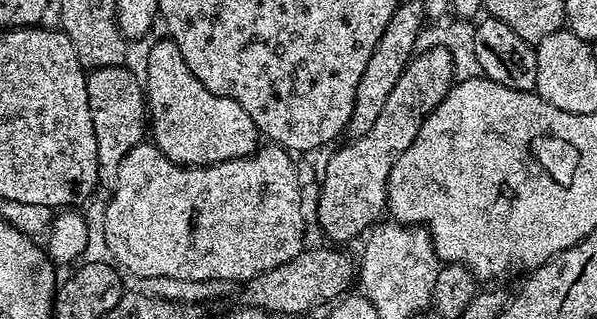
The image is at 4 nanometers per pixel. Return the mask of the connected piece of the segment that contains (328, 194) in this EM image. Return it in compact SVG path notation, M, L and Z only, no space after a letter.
M436 45L427 49L429 50L416 54L410 64L404 66L401 78L394 84L373 127L365 135L352 138L349 144L337 150L325 167L324 177L320 182L318 219L323 234L331 241L335 240L332 242L343 243L339 241L347 241L361 232L364 234L381 217L379 215L386 210L388 175L392 171L396 157L403 154L412 145L424 119L440 105L441 99L455 83L455 65L449 51Z

